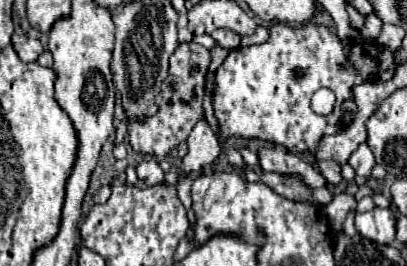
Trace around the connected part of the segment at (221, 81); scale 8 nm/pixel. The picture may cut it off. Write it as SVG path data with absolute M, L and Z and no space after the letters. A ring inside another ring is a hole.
M274 23L270 27L270 39L260 45L252 47L236 47L228 53L224 63L216 69L216 87L214 87L214 115L220 125L220 137L226 141L228 137L242 137L242 139L260 139L268 143L276 143L286 147L292 153L308 151L314 155L318 141L324 135L340 133L344 125L344 109L342 103L352 99L352 87L360 83L370 83L378 75L382 49L376 43L342 43L338 35L334 35L326 25L306 23L298 29L286 23ZM294 69L302 69L302 77L294 77ZM320 89L332 89L336 95L336 107L330 115L316 115L310 109L312 95Z

